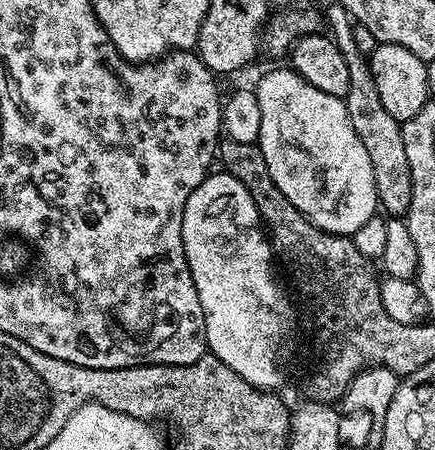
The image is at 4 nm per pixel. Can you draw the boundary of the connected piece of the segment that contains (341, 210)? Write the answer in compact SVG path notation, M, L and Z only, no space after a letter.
M289 65L267 72L255 84L255 90L259 97L259 114L263 116L263 121L259 121L259 137L256 144L261 148L263 161L267 161L271 181L279 185L279 193L283 193L283 197L287 197L287 201L291 201L291 205L295 205L295 209L299 209L299 213L305 216L314 227L319 228L326 235L353 237L357 230L363 228L369 218L378 214L379 204L375 189L375 169L371 169L371 157L367 157L367 148L363 146L363 141L359 141L359 133L355 133L355 125L351 125L351 117L347 117L347 105L344 99L331 97L331 93L323 93L323 89L315 89L315 85L303 81L303 77Z

